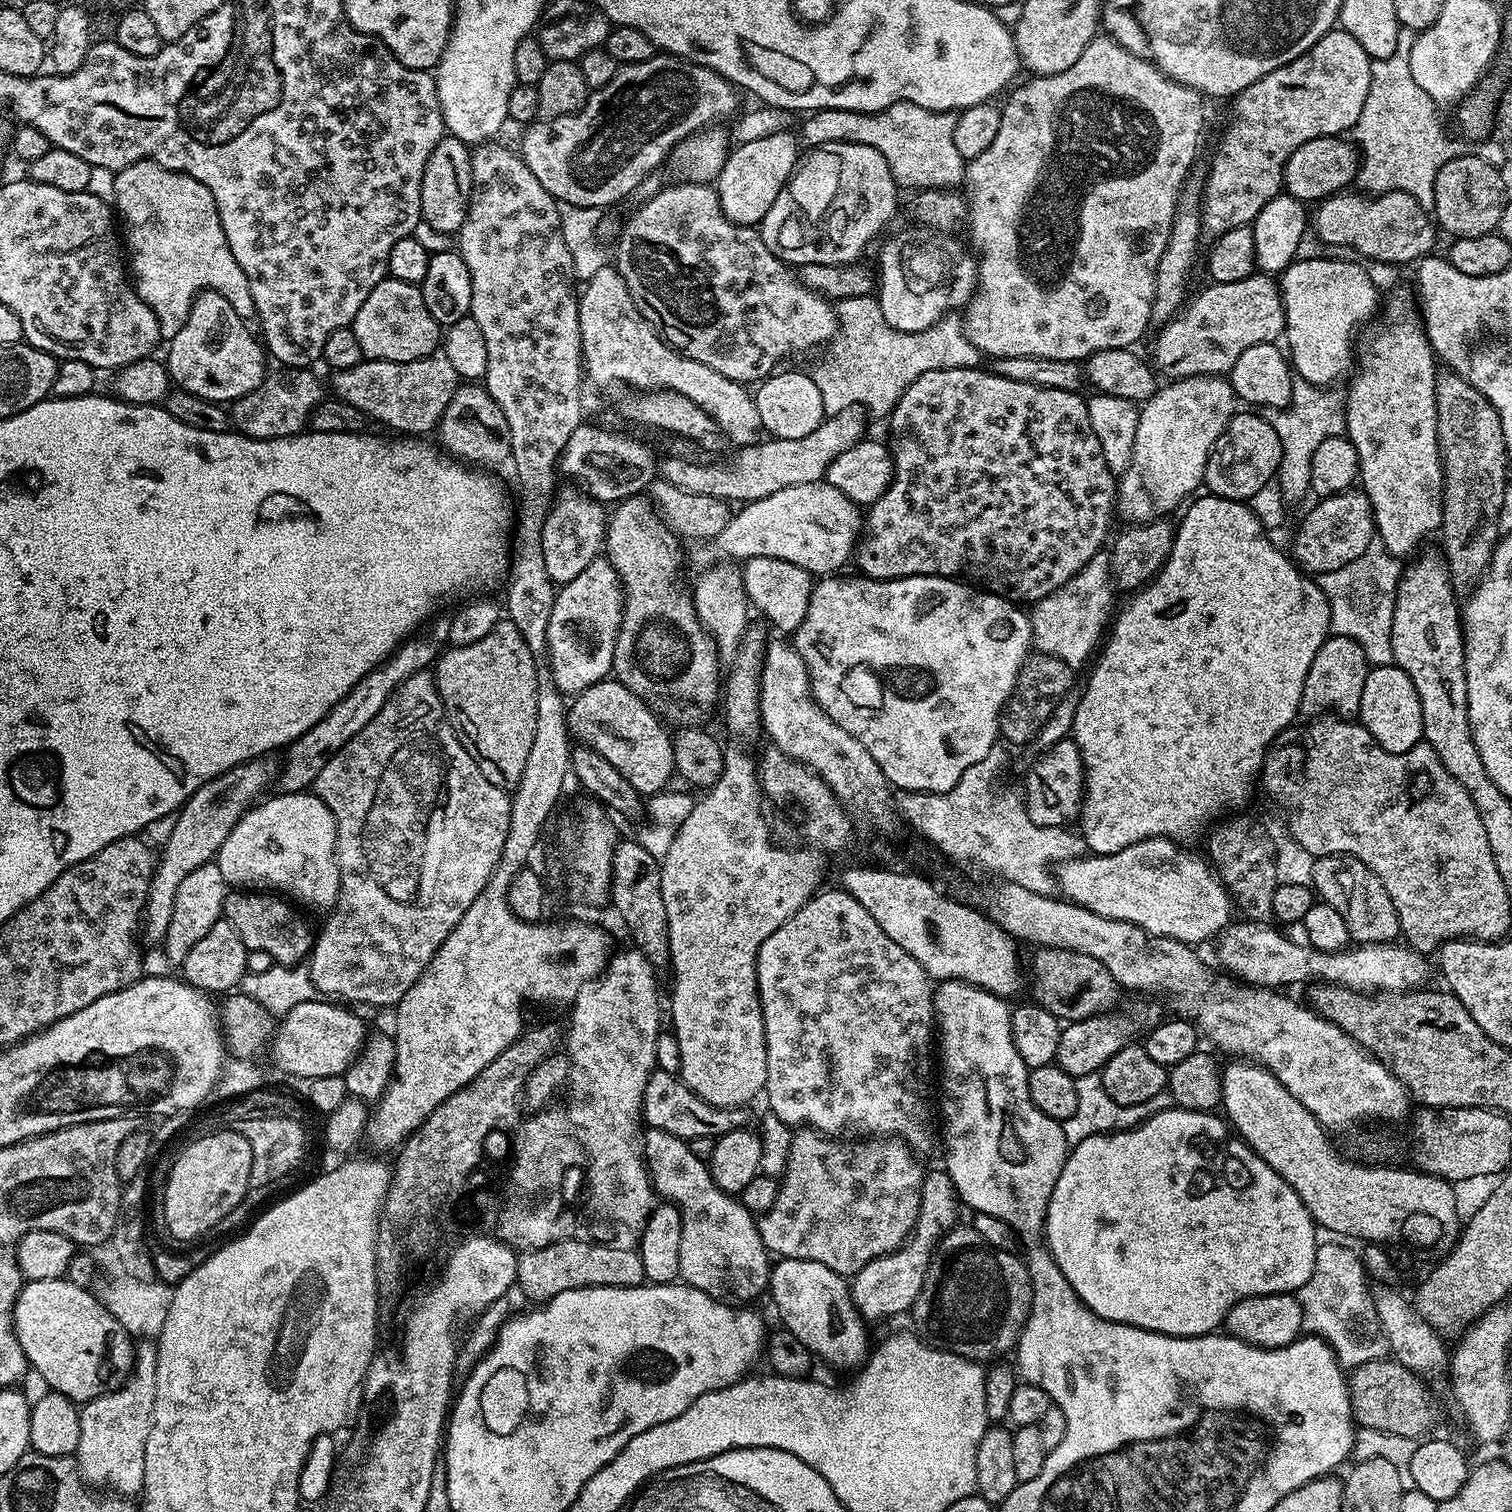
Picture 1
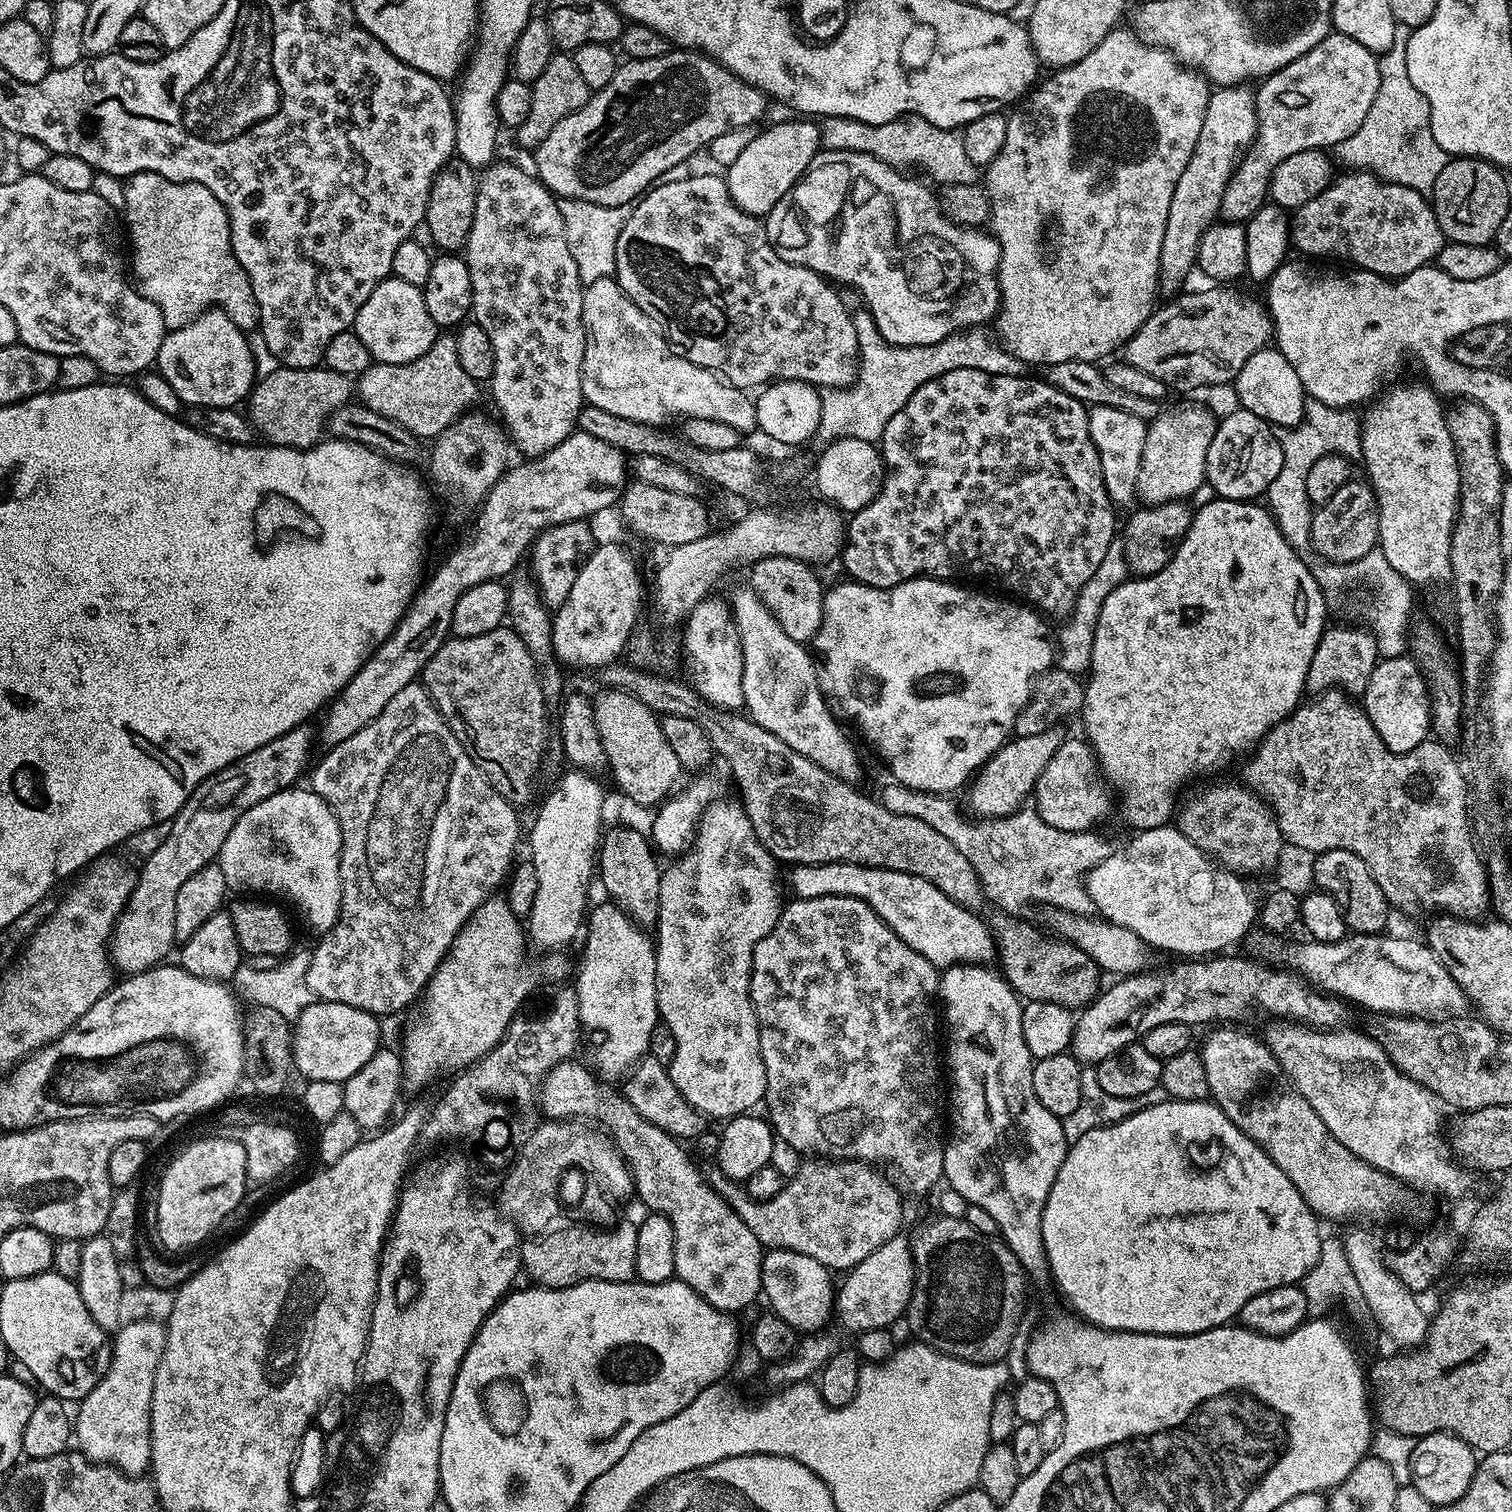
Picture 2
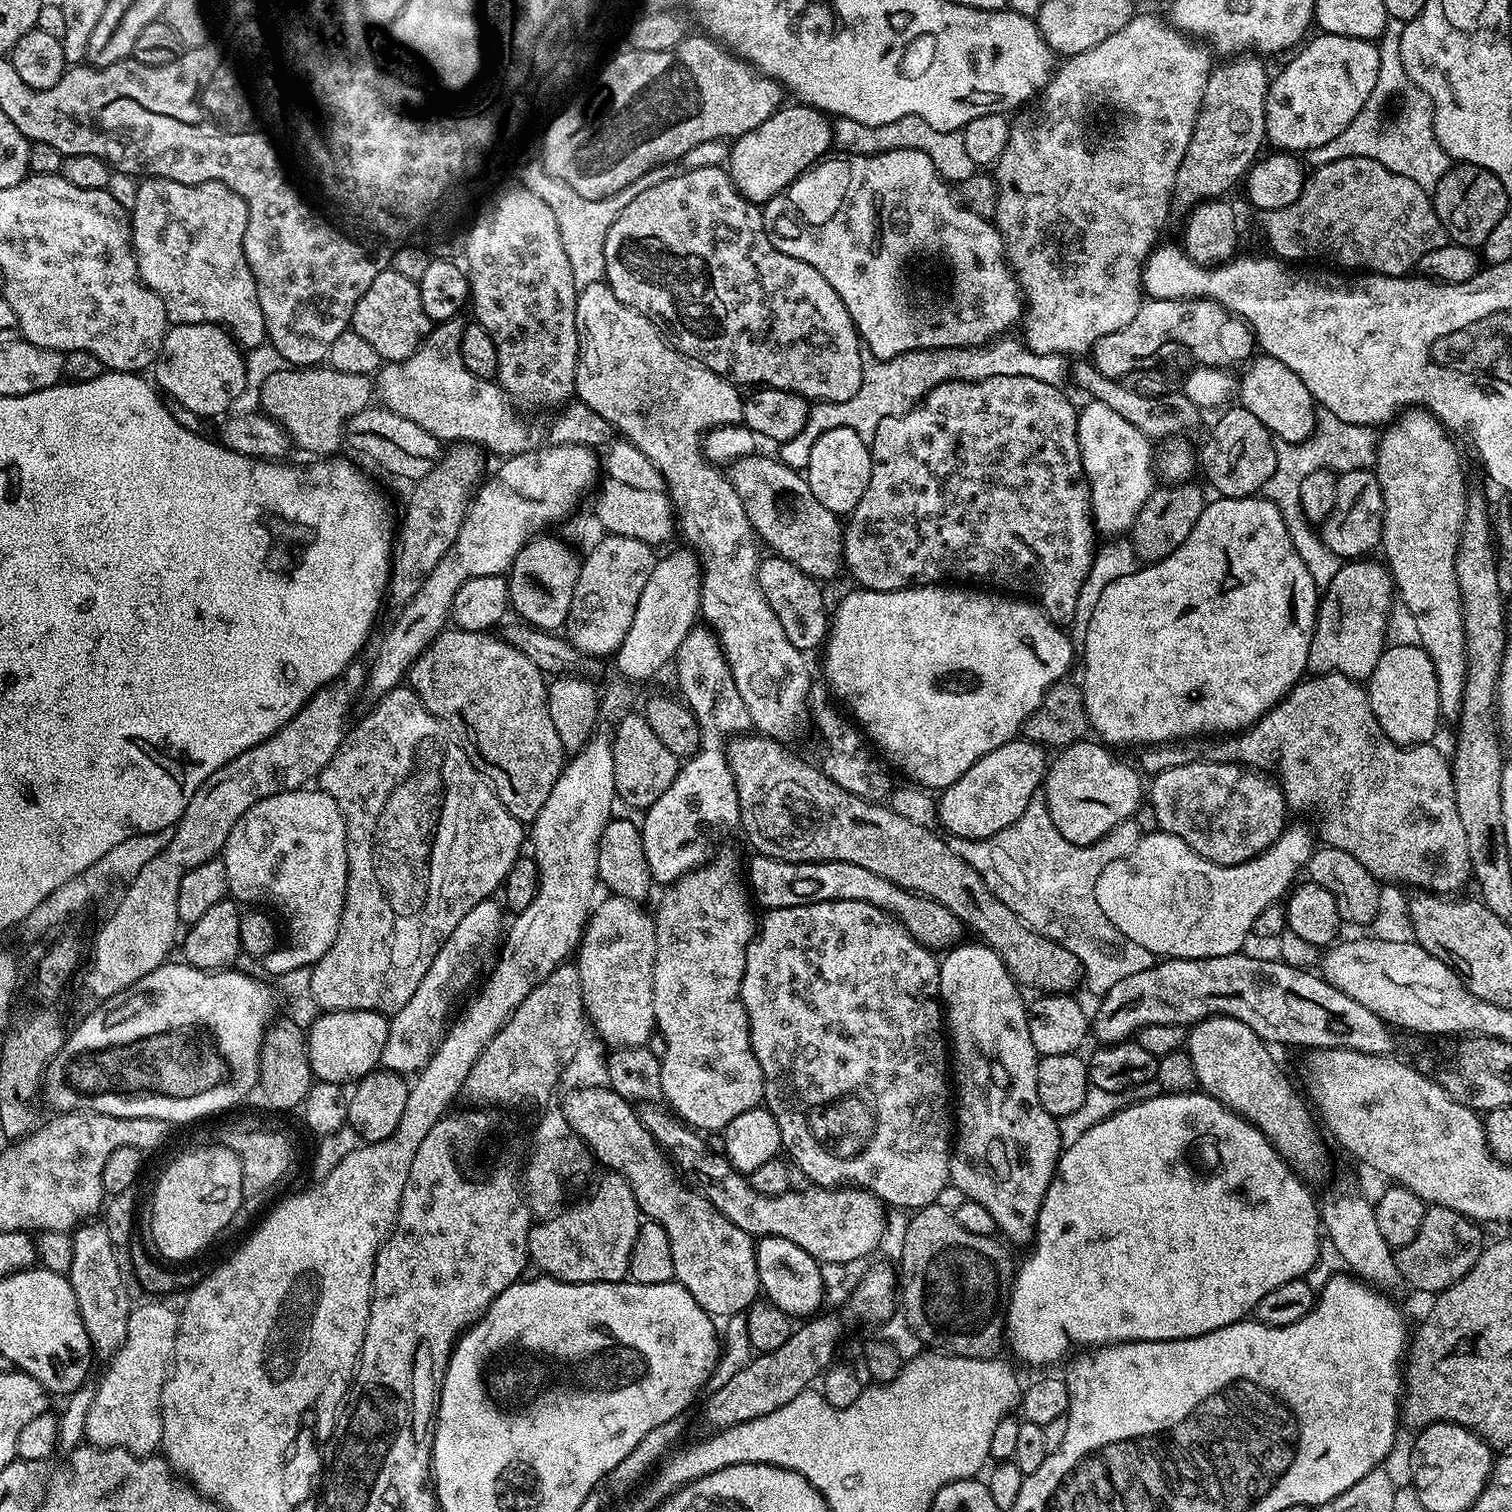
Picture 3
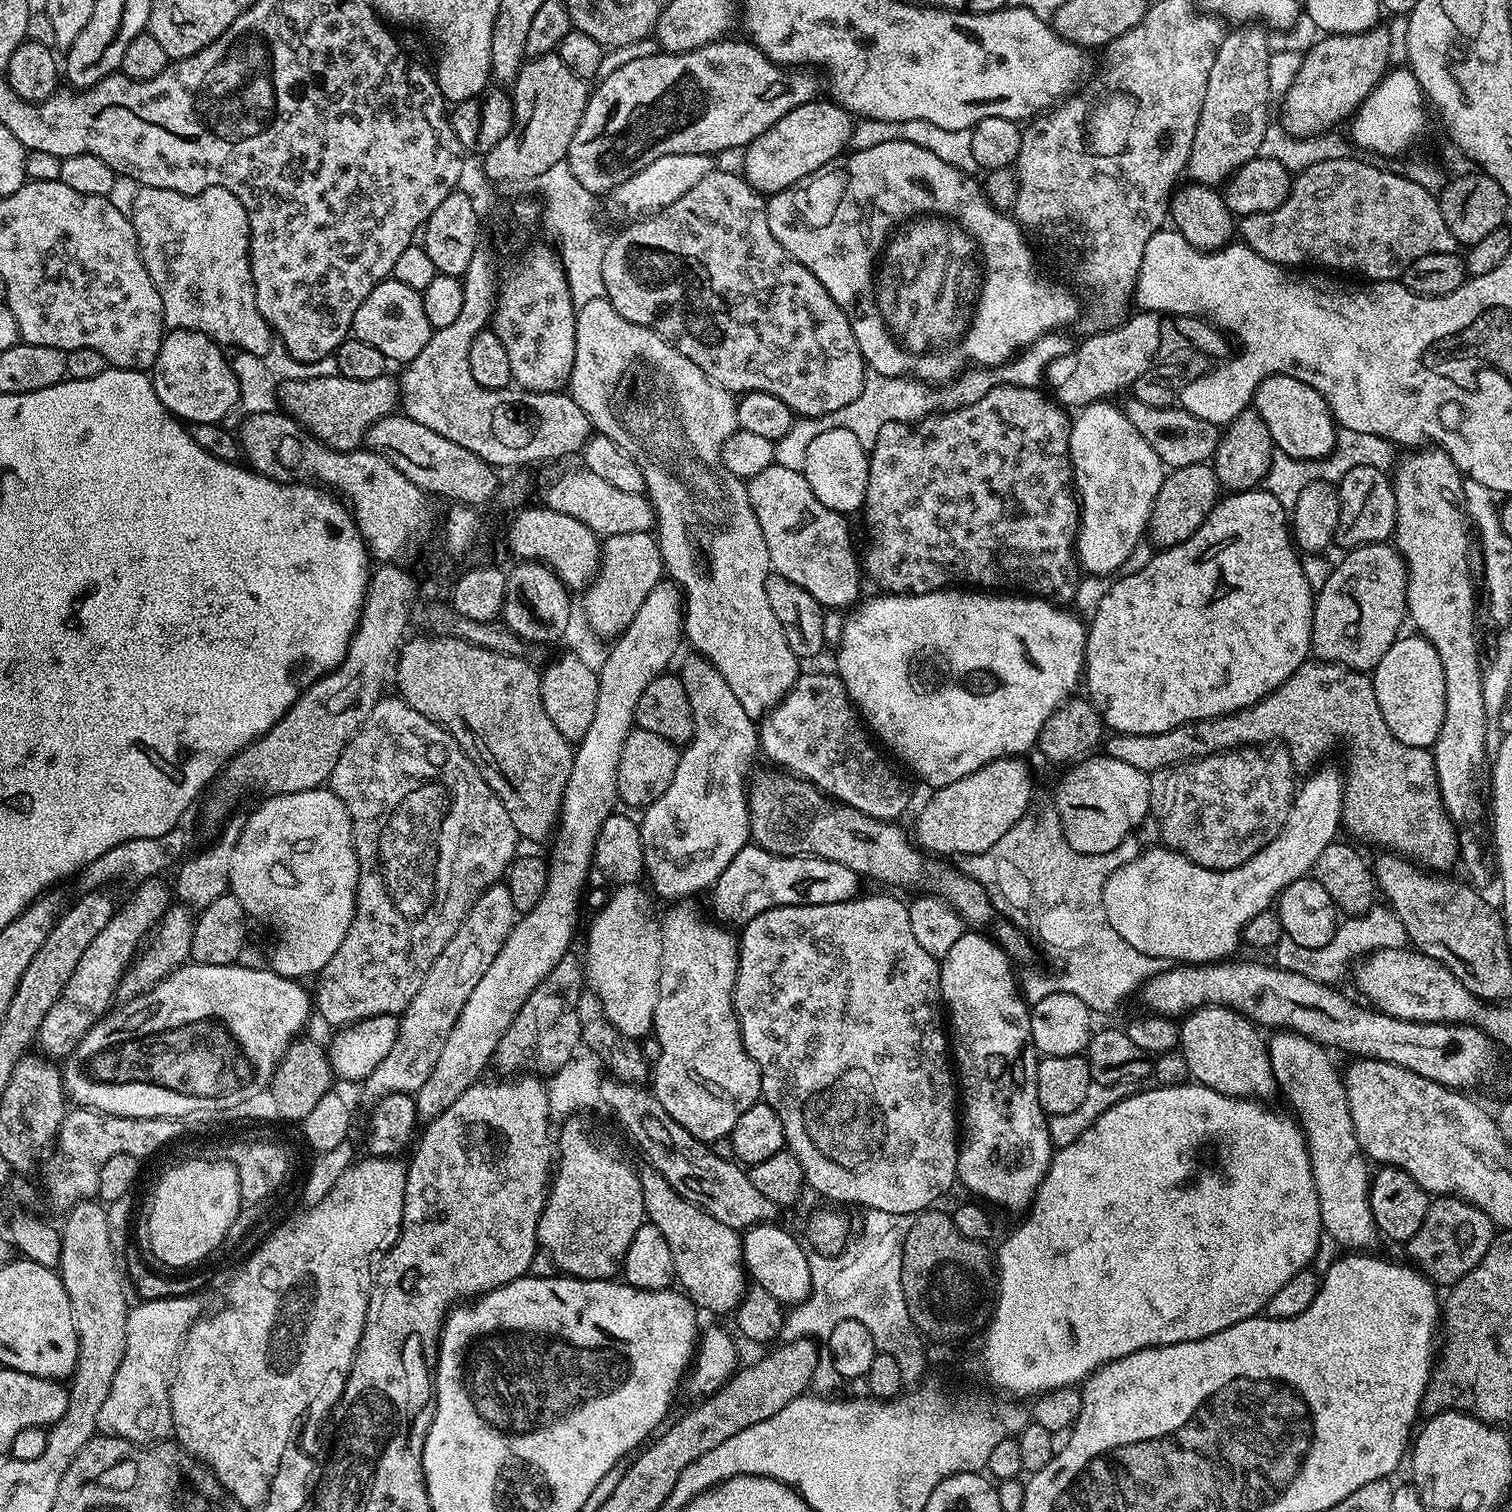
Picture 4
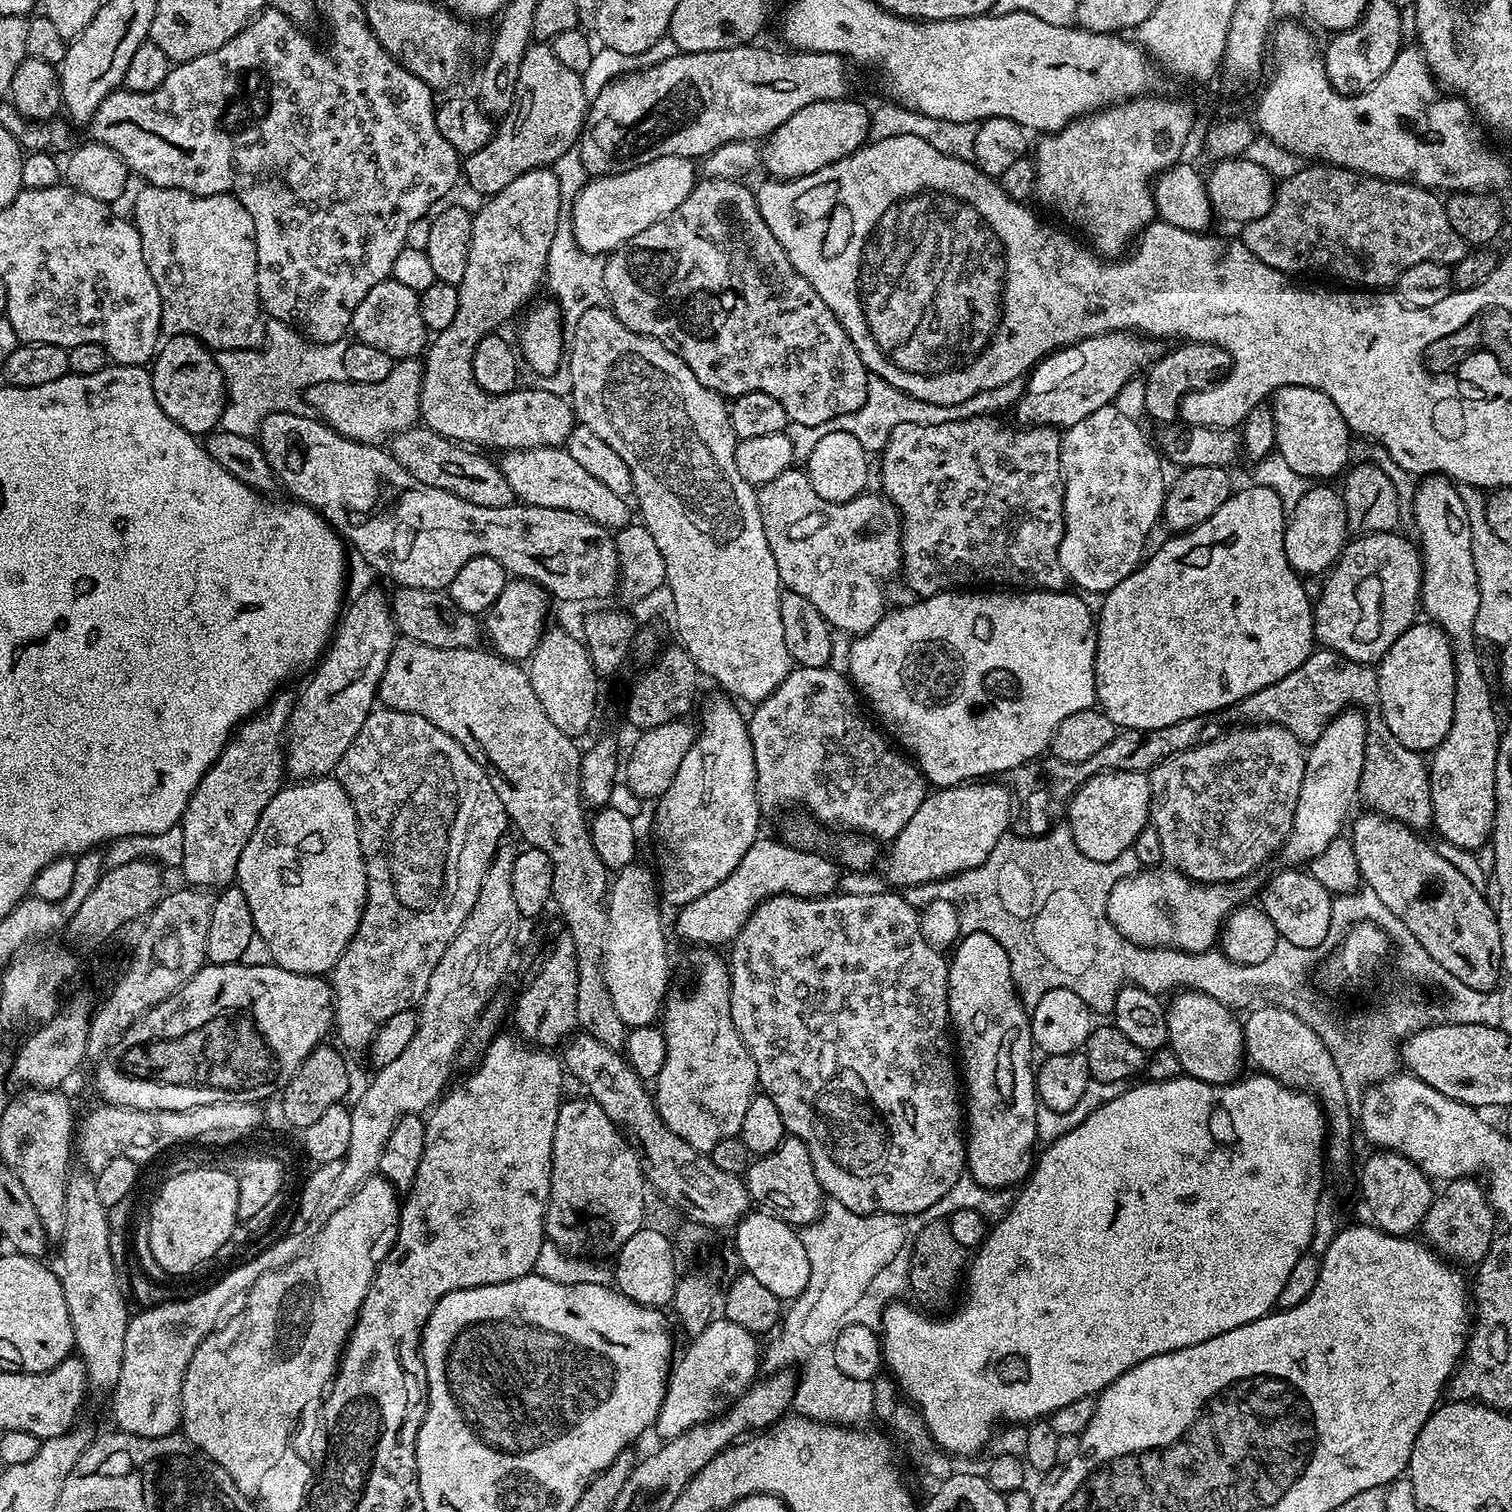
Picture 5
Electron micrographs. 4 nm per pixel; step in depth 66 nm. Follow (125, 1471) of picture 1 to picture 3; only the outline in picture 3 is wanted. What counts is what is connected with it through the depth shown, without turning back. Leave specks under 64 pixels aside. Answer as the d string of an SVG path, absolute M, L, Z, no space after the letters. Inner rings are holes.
M148 1302L131 1309L126 1322L126 1338L107 1361L108 1373L95 1385L94 1402L90 1402L90 1414L86 1414L87 1443L98 1448L121 1448L133 1452L136 1456L153 1455L161 1447L162 1418L160 1417L160 1399L164 1377L170 1371L170 1357L178 1334L180 1318L177 1309L167 1308L164 1302Z

